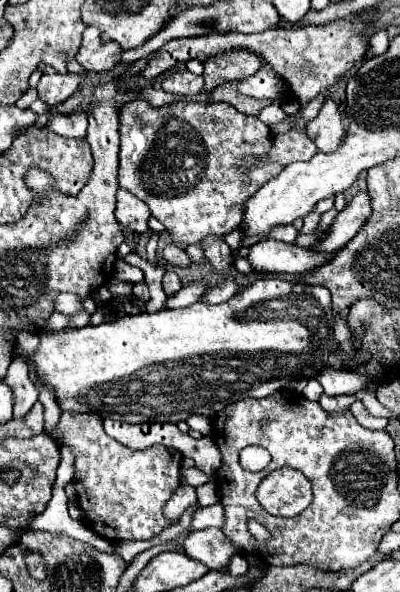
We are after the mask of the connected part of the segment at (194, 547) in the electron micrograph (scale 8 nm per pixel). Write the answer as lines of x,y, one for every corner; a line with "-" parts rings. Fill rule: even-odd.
203,529
187,535
183,553
193,561
205,563
209,569
219,569
225,567
237,551
233,551
233,545
225,539
221,529

